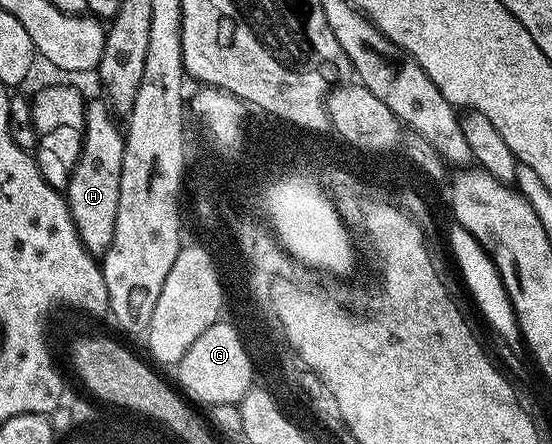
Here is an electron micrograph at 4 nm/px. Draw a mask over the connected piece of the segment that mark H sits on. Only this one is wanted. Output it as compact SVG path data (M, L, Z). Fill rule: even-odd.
M89 101L84 108L84 143L80 149L78 160L74 164L74 172L66 187L68 210L79 232L81 240L88 248L89 254L103 256L114 240L114 224L118 216L118 192L122 184L122 156L124 155L125 131L112 123L113 115L103 101Z

